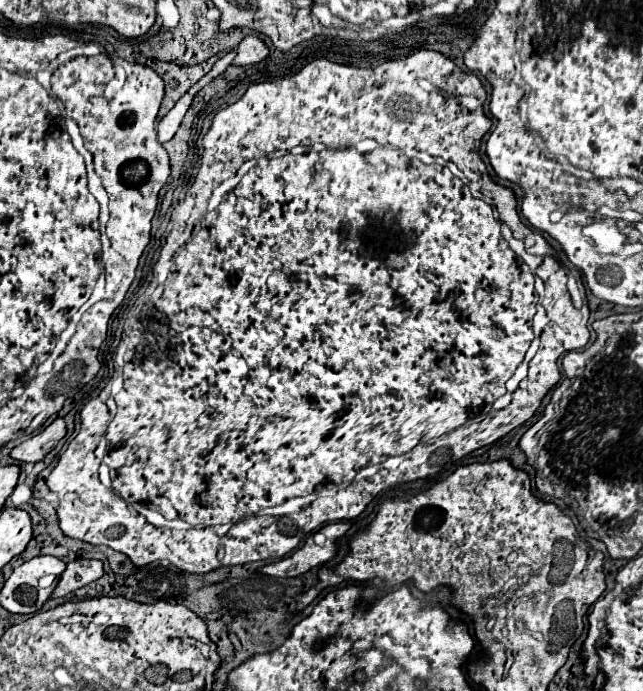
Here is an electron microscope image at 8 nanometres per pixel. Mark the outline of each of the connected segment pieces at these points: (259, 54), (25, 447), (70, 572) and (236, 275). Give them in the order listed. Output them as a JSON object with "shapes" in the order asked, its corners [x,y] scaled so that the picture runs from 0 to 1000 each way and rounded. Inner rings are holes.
{"shapes":[[[[386,51],[370,65],[370,80],[364,85],[364,94],[395,94],[411,88],[414,82],[417,82],[417,68],[411,65],[411,59],[398,51]]],[[[87,603],[72,621],[65,621],[59,630],[47,632],[44,638],[25,644],[19,650],[19,661],[28,670],[56,670],[62,667],[72,656],[78,656],[87,641],[103,630],[103,609],[96,603]]],[[[152,809],[112,812],[103,818],[103,826],[93,835],[93,847],[87,849],[87,858],[81,858],[81,864],[103,864],[124,849],[152,841],[159,832],[162,832],[162,815]]],[[[656,71],[656,74],[650,74],[650,77],[644,77],[644,80],[638,80],[638,82],[631,82],[631,85],[622,85],[622,88],[600,88],[600,91],[594,91],[594,94],[588,94],[588,97],[582,97],[582,100],[563,100],[563,97],[541,97],[541,94],[529,94],[529,91],[516,91],[516,88],[510,88],[510,85],[495,85],[495,88],[485,88],[485,91],[482,91],[482,94],[476,94],[476,97],[473,97],[473,100],[470,100],[470,103],[467,103],[467,106],[463,106],[463,109],[457,109],[457,110],[445,110],[445,111],[439,111],[439,113],[434,113],[434,114],[429,114],[429,117],[411,117],[411,119],[401,119],[401,120],[392,120],[392,122],[390,122],[390,123],[389,123],[389,126],[386,126],[386,132],[383,132],[383,135],[379,135],[379,140],[376,140],[376,143],[370,143],[370,146],[367,146],[367,149],[364,149],[364,152],[355,152],[355,155],[351,155],[351,158],[345,158],[345,161],[339,161],[339,164],[336,164],[336,169],[333,169],[333,178],[330,178],[330,184],[327,184],[327,190],[323,190],[323,192],[320,192],[320,195],[317,195],[317,204],[314,204],[314,213],[317,213],[317,221],[314,221],[314,239],[311,239],[311,245],[308,245],[308,253],[305,253],[305,262],[302,262],[302,268],[299,268],[299,274],[292,274],[292,279],[289,279],[289,285],[286,285],[286,291],[283,291],[283,294],[280,294],[280,297],[277,297],[277,300],[274,300],[274,302],[271,302],[271,308],[267,308],[267,334],[264,334],[264,340],[261,340],[261,343],[258,343],[258,355],[255,355],[255,357],[252,357],[252,363],[249,363],[249,372],[247,372],[247,375],[246,375],[246,378],[244,378],[244,381],[243,381],[243,382],[241,382],[241,385],[240,385],[240,386],[238,386],[238,389],[240,389],[240,391],[238,391],[238,402],[236,402],[236,401],[235,401],[235,402],[233,402],[233,399],[232,399],[232,401],[230,401],[230,402],[227,402],[227,405],[226,405],[226,410],[224,410],[224,411],[222,411],[222,412],[221,412],[221,414],[219,414],[219,420],[221,420],[221,415],[229,415],[229,420],[230,420],[230,421],[227,421],[227,424],[224,424],[224,427],[221,427],[221,430],[215,430],[215,433],[212,433],[212,438],[208,438],[208,441],[205,441],[205,447],[202,447],[202,465],[205,465],[205,479],[202,479],[202,499],[199,499],[199,508],[196,508],[196,514],[193,514],[193,520],[196,520],[196,528],[193,528],[193,548],[185,548],[185,550],[180,550],[180,548],[176,548],[176,547],[174,547],[174,548],[171,548],[171,550],[170,550],[170,553],[168,553],[168,554],[166,554],[166,557],[165,557],[165,559],[163,559],[163,560],[162,560],[162,562],[160,562],[160,564],[159,564],[159,566],[157,566],[157,567],[156,567],[156,570],[154,570],[154,572],[152,572],[152,573],[151,573],[151,575],[149,575],[149,577],[143,577],[143,580],[140,580],[140,583],[137,583],[137,586],[134,586],[134,589],[131,589],[131,592],[128,592],[128,595],[124,595],[124,603],[128,603],[128,621],[124,621],[124,627],[121,627],[121,630],[118,630],[118,632],[115,632],[115,635],[112,635],[112,638],[109,638],[109,644],[106,644],[106,650],[103,650],[103,653],[100,653],[100,656],[96,656],[96,658],[93,658],[93,664],[90,664],[90,670],[87,670],[87,676],[84,676],[84,679],[81,679],[81,685],[78,685],[78,690],[75,690],[75,693],[72,693],[72,699],[75,699],[75,705],[78,705],[78,711],[84,711],[84,713],[90,713],[90,716],[93,716],[93,734],[90,734],[90,751],[93,751],[93,766],[96,766],[96,768],[100,768],[100,774],[106,774],[106,777],[112,777],[112,780],[124,780],[124,783],[134,783],[134,786],[143,786],[143,789],[165,789],[165,792],[174,792],[174,795],[177,795],[177,797],[190,797],[190,800],[193,800],[193,803],[199,803],[199,806],[202,806],[202,812],[205,812],[205,815],[208,815],[208,818],[212,818],[212,821],[221,821],[221,818],[227,818],[227,815],[236,815],[236,812],[249,812],[249,809],[261,809],[261,812],[264,812],[264,815],[267,815],[267,818],[271,818],[271,821],[277,821],[277,823],[283,823],[283,826],[292,826],[292,829],[327,829],[327,826],[333,826],[333,823],[342,823],[342,821],[361,821],[361,818],[379,818],[379,815],[392,815],[392,812],[417,812],[417,809],[423,809],[423,812],[429,812],[429,809],[439,809],[439,806],[445,806],[445,803],[448,803],[448,800],[451,800],[451,797],[457,797],[457,795],[463,795],[463,792],[467,792],[467,786],[470,786],[470,783],[473,783],[473,780],[476,780],[476,777],[479,777],[479,774],[482,774],[482,771],[488,771],[488,768],[491,768],[491,766],[498,766],[498,763],[501,763],[501,760],[507,760],[507,757],[513,757],[513,754],[535,754],[535,751],[554,751],[554,748],[557,748],[557,745],[560,745],[560,742],[563,742],[563,740],[566,740],[566,737],[569,737],[569,734],[572,734],[572,728],[575,728],[575,725],[579,725],[579,722],[582,722],[582,719],[585,719],[585,716],[591,716],[591,713],[594,713],[594,711],[600,711],[600,708],[607,708],[607,705],[613,705],[613,702],[625,702],[625,699],[638,699],[638,696],[650,696],[650,693],[666,693],[666,690],[675,690],[675,687],[678,687],[678,685],[681,685],[681,682],[684,682],[684,679],[687,679],[687,676],[691,676],[691,673],[697,673],[697,670],[709,670],[709,667],[715,667],[715,664],[719,664],[719,661],[725,661],[725,658],[728,658],[728,656],[734,656],[734,653],[740,653],[740,650],[747,650],[747,647],[756,647],[756,644],[765,644],[765,641],[771,641],[771,638],[774,638],[774,635],[781,635],[781,632],[784,632],[784,630],[790,630],[790,627],[793,627],[793,624],[796,624],[796,621],[802,621],[802,618],[809,618],[809,615],[812,615],[812,612],[818,612],[818,609],[824,609],[824,606],[827,606],[827,603],[830,603],[830,598],[834,598],[834,595],[837,595],[837,592],[840,592],[840,586],[843,586],[843,577],[846,577],[846,572],[849,572],[849,569],[852,569],[852,566],[855,566],[855,563],[858,563],[858,560],[862,560],[862,557],[865,557],[865,554],[868,554],[868,548],[871,548],[871,540],[868,540],[868,531],[865,531],[865,520],[868,520],[868,514],[874,514],[874,511],[880,511],[880,508],[886,508],[886,505],[905,505],[905,502],[908,502],[908,499],[911,499],[911,496],[914,496],[914,491],[918,491],[918,479],[914,479],[914,459],[918,459],[918,450],[908,450],[908,453],[905,453],[905,450],[899,450],[899,447],[896,447],[896,444],[890,444],[890,433],[886,433],[886,424],[883,424],[883,415],[880,415],[880,395],[877,395],[877,389],[874,389],[874,386],[871,386],[871,381],[868,381],[868,375],[865,375],[865,372],[862,372],[862,369],[858,369],[858,366],[855,366],[855,363],[862,363],[862,360],[858,360],[858,357],[855,357],[855,355],[852,355],[852,349],[849,349],[849,346],[846,346],[846,343],[843,343],[843,340],[840,340],[840,337],[834,337],[834,334],[824,334],[824,331],[821,331],[821,329],[818,329],[818,326],[812,326],[812,320],[809,320],[809,311],[806,311],[806,302],[802,302],[802,279],[799,279],[799,276],[796,276],[796,274],[790,274],[790,271],[784,271],[784,268],[774,268],[774,265],[768,265],[768,259],[765,259],[765,256],[762,256],[762,253],[759,253],[759,245],[756,245],[756,236],[753,236],[753,233],[750,233],[750,227],[747,227],[747,207],[750,207],[750,198],[753,198],[753,195],[756,195],[756,192],[759,192],[759,187],[762,187],[762,184],[765,184],[765,172],[762,172],[762,169],[759,169],[759,166],[756,166],[756,164],[753,164],[753,155],[750,155],[750,152],[753,152],[753,146],[756,146],[756,126],[753,126],[753,120],[750,120],[750,117],[747,117],[747,114],[743,114],[743,111],[740,111],[740,109],[739,109],[739,107],[737,107],[737,106],[722,106],[722,103],[719,103],[719,100],[715,100],[715,97],[709,97],[709,94],[706,94],[706,91],[703,91],[703,88],[700,88],[700,85],[697,85],[697,82],[691,82],[691,80],[687,80],[687,77],[681,77],[681,74],[663,74],[663,71]],[[498,208],[502,208],[502,211],[504,211],[504,213],[505,213],[505,214],[516,214],[516,216],[504,216],[504,219],[498,219],[498,221],[496,221],[496,217],[498,217]],[[728,259],[731,259],[731,262],[734,262],[734,265],[743,265],[743,268],[747,268],[747,271],[753,271],[753,279],[759,279],[759,291],[762,291],[762,294],[768,294],[768,300],[771,300],[771,302],[774,302],[774,308],[778,308],[778,320],[784,320],[784,323],[787,323],[787,326],[790,326],[790,329],[793,329],[793,331],[796,331],[796,337],[799,337],[799,343],[802,343],[802,346],[812,346],[812,349],[815,349],[815,352],[818,352],[818,360],[821,360],[821,363],[824,363],[824,366],[827,366],[827,369],[846,369],[846,366],[855,366],[855,369],[846,369],[846,378],[843,378],[843,384],[840,384],[840,386],[837,386],[837,389],[834,389],[834,398],[837,398],[837,399],[832,399],[832,411],[830,411],[830,398],[827,398],[827,392],[824,392],[824,389],[821,389],[821,384],[815,384],[815,381],[812,381],[812,378],[809,378],[809,375],[806,375],[806,372],[802,372],[802,366],[799,366],[799,363],[796,363],[796,360],[793,360],[793,357],[790,357],[790,352],[787,352],[787,349],[784,349],[784,343],[781,343],[781,340],[778,340],[778,323],[774,323],[774,320],[771,320],[771,314],[768,314],[768,305],[765,305],[765,300],[762,300],[762,297],[759,297],[759,294],[756,294],[756,291],[754,291],[754,289],[757,289],[757,288],[756,288],[756,287],[754,287],[754,285],[753,285],[753,284],[751,284],[751,282],[748,282],[748,279],[747,279],[747,276],[742,276],[742,275],[740,275],[740,274],[737,274],[737,272],[736,272],[736,271],[734,271],[734,269],[733,269],[733,268],[731,268],[731,262],[729,262],[729,260],[728,260]],[[846,412],[849,412],[849,427],[846,427],[846,436],[843,436],[843,438],[846,438],[846,447],[849,447],[849,456],[852,456],[852,467],[849,467],[849,465],[846,465],[846,472],[848,472],[848,470],[849,470],[849,473],[840,473],[840,475],[846,475],[846,479],[843,479],[843,485],[840,485],[840,488],[838,488],[838,486],[834,486],[834,488],[832,488],[832,489],[830,489],[830,479],[827,479],[827,465],[829,465],[829,475],[830,475],[830,453],[834,453],[834,446],[835,446],[835,450],[837,450],[837,441],[843,441],[843,440],[841,440],[841,438],[837,438],[837,424],[834,424],[834,418],[835,418],[835,417],[837,417],[837,415],[838,415],[838,417],[840,417],[840,415],[846,415]],[[815,511],[818,511],[818,515],[816,515],[816,517],[827,517],[827,518],[829,518],[829,517],[830,517],[830,520],[827,520],[827,522],[824,522],[824,537],[821,537],[821,546],[818,546],[818,548],[815,548],[815,551],[812,551],[812,554],[809,554],[809,557],[806,557],[806,563],[802,563],[802,566],[799,566],[799,572],[796,572],[796,586],[788,586],[788,585],[785,585],[785,582],[784,582],[784,580],[782,580],[782,579],[781,579],[781,577],[779,577],[779,575],[781,575],[781,573],[782,573],[782,572],[785,572],[785,570],[787,570],[787,560],[785,560],[785,557],[787,557],[787,551],[790,551],[790,548],[793,548],[793,546],[796,546],[796,543],[799,543],[799,537],[802,537],[802,531],[806,531],[806,528],[809,528],[809,525],[812,525],[812,522],[815,522]],[[684,551],[731,551],[731,554],[734,554],[734,592],[731,592],[731,586],[728,586],[728,580],[725,580],[725,575],[722,575],[722,557],[672,557],[672,554],[684,554]],[[149,647],[152,647],[152,650],[162,650],[162,653],[165,653],[165,657],[163,657],[163,660],[162,660],[162,663],[160,663],[160,666],[156,666],[156,667],[157,667],[157,669],[159,669],[159,670],[157,670],[157,674],[156,674],[156,667],[152,667],[152,664],[149,664],[149,658],[146,658],[146,653],[149,653]]]]}

